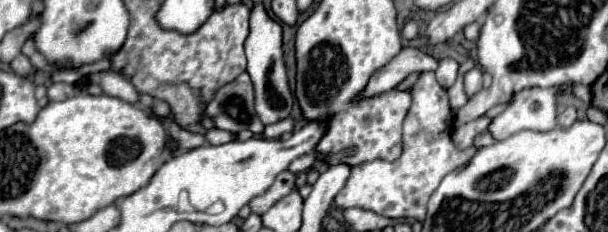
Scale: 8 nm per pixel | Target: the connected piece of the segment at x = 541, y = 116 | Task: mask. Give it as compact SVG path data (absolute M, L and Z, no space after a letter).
M553 86L553 88L525 88L521 92L515 92L515 96L507 104L507 108L491 120L489 134L495 140L505 140L521 130L539 130L541 132L541 130L555 128L557 126L557 104L555 104L557 94L561 94L561 90L557 86Z

